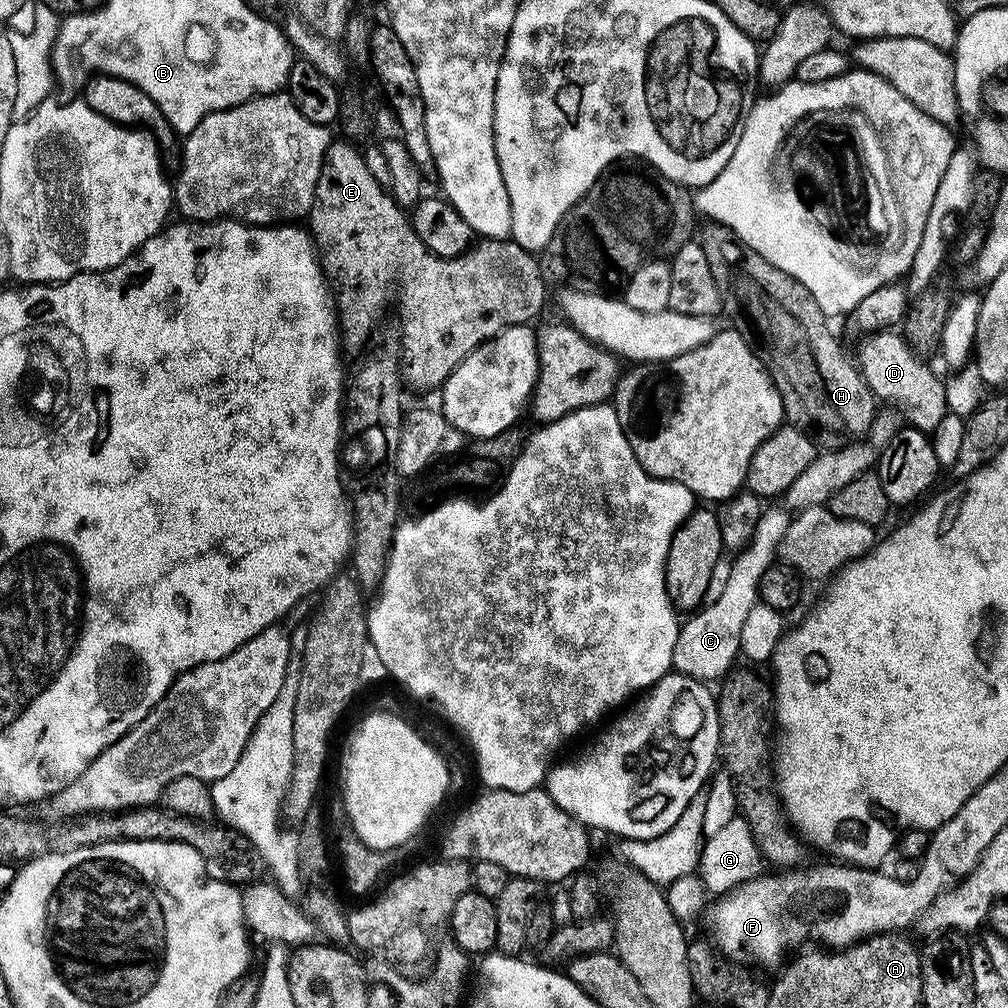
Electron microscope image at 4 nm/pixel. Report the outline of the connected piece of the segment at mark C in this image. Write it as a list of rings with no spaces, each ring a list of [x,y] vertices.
[[[770,506],[765,509],[758,520],[758,525],[755,526],[748,547],[738,552],[733,559],[730,579],[721,598],[693,613],[687,619],[689,621],[686,620],[681,625],[672,659],[672,667],[675,671],[694,677],[696,680],[713,682],[712,680],[718,677],[721,679],[730,670],[728,668],[734,658],[739,657],[743,623],[759,601],[761,578],[775,563],[779,555],[780,542],[786,534],[790,520],[791,515],[783,507]]]

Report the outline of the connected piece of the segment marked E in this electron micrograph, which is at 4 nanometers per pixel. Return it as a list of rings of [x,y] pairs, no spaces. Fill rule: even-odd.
[[[336,138],[326,150],[324,165],[318,174],[318,186],[314,190],[312,210],[306,220],[320,266],[334,289],[338,331],[345,345],[367,341],[373,335],[372,327],[380,311],[391,302],[392,295],[396,295],[396,308],[400,311],[398,337],[403,379],[407,383],[409,380],[416,388],[439,389],[448,381],[449,374],[478,346],[507,328],[533,323],[532,319],[544,308],[546,281],[541,261],[511,238],[477,239],[471,248],[454,258],[434,254],[418,238],[389,189],[370,174],[361,149],[353,146],[347,139]]]

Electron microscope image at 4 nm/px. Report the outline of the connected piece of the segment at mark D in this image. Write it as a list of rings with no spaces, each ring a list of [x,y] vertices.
[[[880,330],[875,334],[868,334],[864,341],[860,344],[860,360],[858,356],[858,367],[860,373],[864,376],[864,381],[868,383],[868,388],[872,391],[872,395],[877,401],[886,403],[888,406],[895,406],[902,413],[909,425],[920,429],[925,434],[932,434],[949,413],[946,394],[944,393],[945,381],[939,380],[926,365],[923,364],[921,357],[913,348],[904,341],[903,335],[896,330]]]

